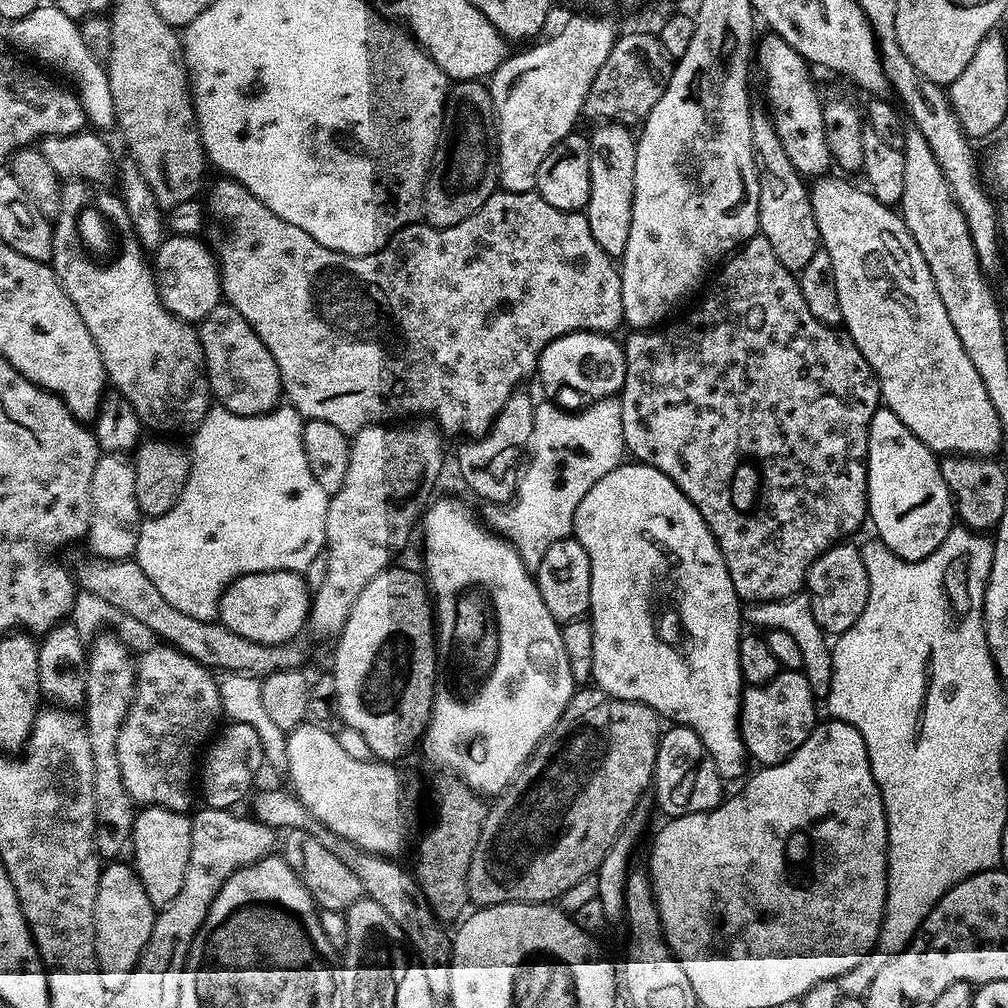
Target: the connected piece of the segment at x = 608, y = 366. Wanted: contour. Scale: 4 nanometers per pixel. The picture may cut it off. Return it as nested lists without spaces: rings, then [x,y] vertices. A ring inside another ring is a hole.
[[[571,332],[550,342],[540,355],[538,380],[544,383],[545,397],[556,398],[563,388],[572,392],[589,392],[596,398],[599,392],[619,393],[626,378],[626,362],[621,341],[602,332]]]

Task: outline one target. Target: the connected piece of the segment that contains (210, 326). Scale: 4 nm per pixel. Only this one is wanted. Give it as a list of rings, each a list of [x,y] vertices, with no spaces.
[[[227,302],[216,305],[204,320],[199,321],[200,345],[204,351],[204,370],[215,403],[243,416],[261,416],[282,400],[280,371],[266,346],[254,334],[250,322]]]

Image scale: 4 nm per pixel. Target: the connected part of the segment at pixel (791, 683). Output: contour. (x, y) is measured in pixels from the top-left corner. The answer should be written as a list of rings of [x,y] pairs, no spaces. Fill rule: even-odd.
[[[782,670],[769,684],[745,687],[740,701],[740,733],[749,757],[760,766],[781,764],[790,758],[816,728],[816,705],[818,699],[802,671]]]

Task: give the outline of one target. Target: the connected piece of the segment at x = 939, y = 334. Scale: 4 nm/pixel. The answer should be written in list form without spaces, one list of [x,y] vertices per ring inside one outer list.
[[[825,174],[817,176],[811,181],[810,195],[812,197],[812,209],[814,218],[818,222],[822,251],[830,254],[830,262],[834,262],[834,286],[838,286],[838,306],[842,310],[843,331],[852,339],[854,346],[870,362],[876,381],[880,384],[880,398],[883,407],[889,408],[898,418],[902,418],[905,426],[923,442],[925,446],[937,454],[959,454],[961,457],[982,456],[991,457],[992,452],[1000,448],[1000,439],[1005,439],[1006,433],[1000,429],[1000,419],[994,412],[994,402],[990,402],[990,394],[986,394],[986,386],[974,370],[974,362],[970,362],[970,354],[962,350],[962,342],[958,342],[958,333],[954,331],[954,325],[950,322],[950,314],[946,314],[946,306],[942,306],[942,298],[938,294],[938,286],[934,286],[934,278],[930,274],[930,266],[926,266],[926,258],[922,258],[922,250],[918,250],[918,242],[910,234],[910,230],[904,224],[904,217],[895,207],[883,204],[877,196],[863,187],[855,188],[851,179],[843,175]]]

